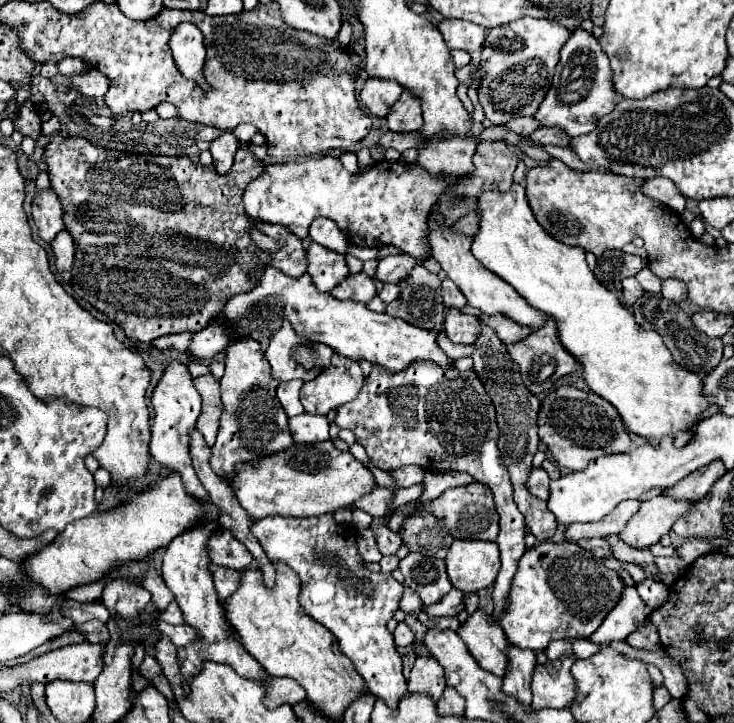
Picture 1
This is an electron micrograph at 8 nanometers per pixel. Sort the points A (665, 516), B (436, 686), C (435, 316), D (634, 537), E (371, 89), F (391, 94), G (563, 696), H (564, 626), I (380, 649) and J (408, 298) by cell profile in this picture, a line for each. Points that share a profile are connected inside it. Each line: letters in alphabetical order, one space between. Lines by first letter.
A D
B
C J
E F
G
H
I

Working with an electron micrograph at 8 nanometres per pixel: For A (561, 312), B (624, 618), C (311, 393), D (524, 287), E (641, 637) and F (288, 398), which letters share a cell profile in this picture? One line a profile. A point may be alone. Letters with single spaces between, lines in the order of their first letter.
A D
B
C
E
F

